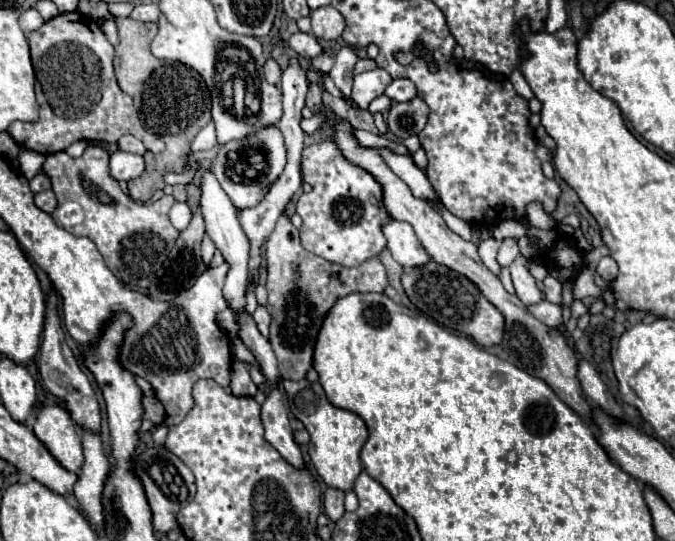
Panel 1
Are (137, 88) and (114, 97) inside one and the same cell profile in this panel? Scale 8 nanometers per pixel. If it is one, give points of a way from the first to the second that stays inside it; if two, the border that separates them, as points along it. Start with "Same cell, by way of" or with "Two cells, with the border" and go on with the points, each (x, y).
Two cells, with the border (114, 46), (114, 72), (120, 88), (134, 99), (134, 106), (143, 127), (150, 134), (154, 134), (156, 138), (161, 138)

